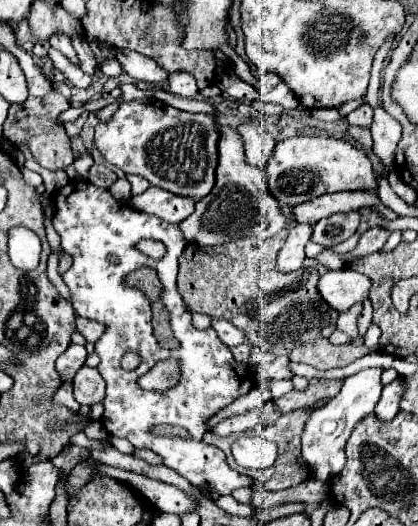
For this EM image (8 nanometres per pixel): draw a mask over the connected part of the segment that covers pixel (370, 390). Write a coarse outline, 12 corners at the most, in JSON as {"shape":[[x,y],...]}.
{"shape":[[363,369],[311,413],[301,435],[315,479],[345,467],[345,443],[381,397]]}

